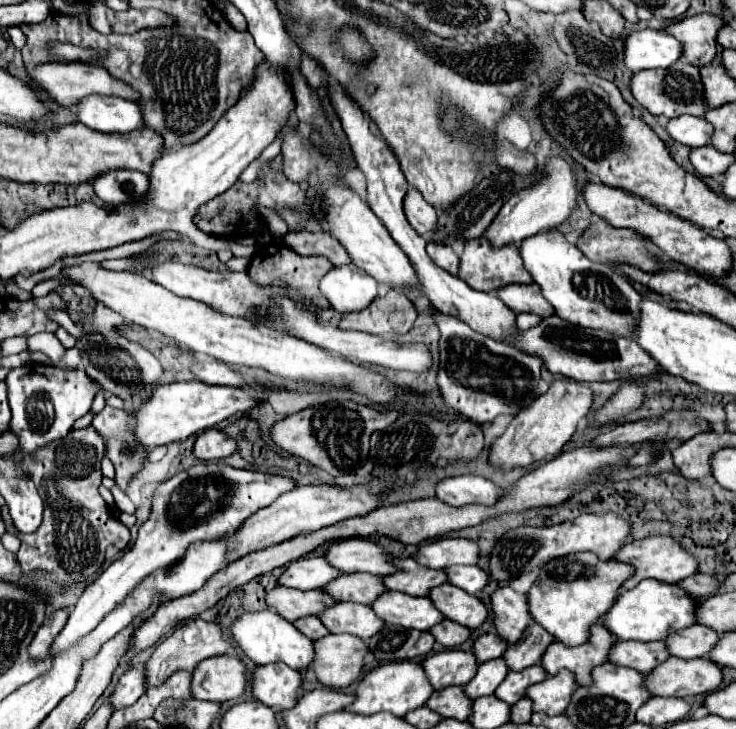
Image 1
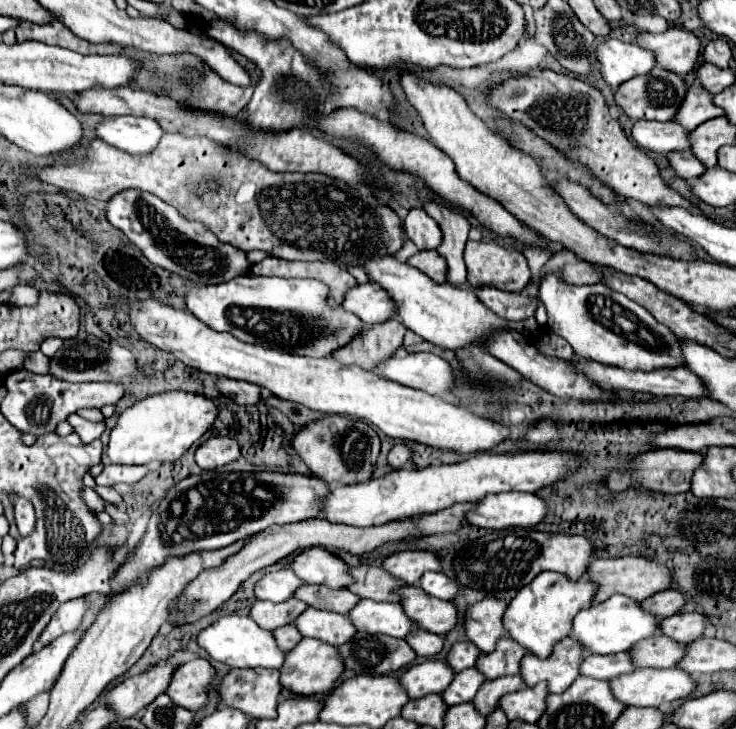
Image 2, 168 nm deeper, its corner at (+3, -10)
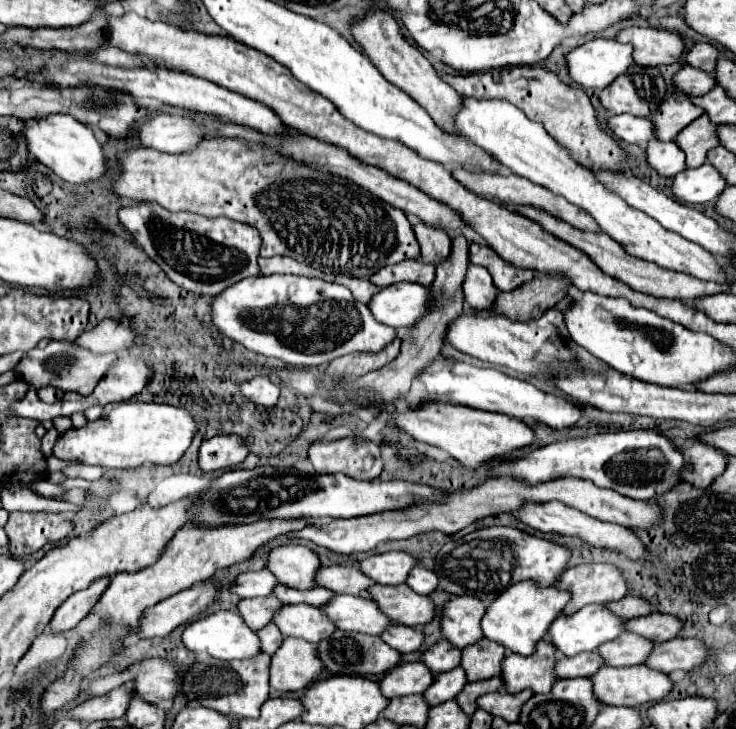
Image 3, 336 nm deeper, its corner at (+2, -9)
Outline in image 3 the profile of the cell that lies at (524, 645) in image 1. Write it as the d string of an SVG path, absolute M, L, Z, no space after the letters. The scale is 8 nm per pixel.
M480 639L480 643L472 647L464 647L462 667L470 681L482 681L482 679L498 677L502 673L504 657L506 657L504 645L490 639Z

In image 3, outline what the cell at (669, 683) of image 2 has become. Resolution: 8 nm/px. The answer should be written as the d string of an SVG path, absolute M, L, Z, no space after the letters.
M634 665L634 667L602 667L596 675L590 677L596 689L596 697L600 699L600 703L604 705L626 705L626 707L634 707L634 705L644 705L650 701L662 701L674 687L672 679L656 669L650 669L646 665Z

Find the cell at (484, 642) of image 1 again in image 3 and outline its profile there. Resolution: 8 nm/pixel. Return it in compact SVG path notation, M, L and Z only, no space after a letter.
M446 639L436 643L432 649L428 649L422 655L422 663L426 663L428 669L434 673L444 673L444 671L456 669L460 665L460 659L462 659L462 649L454 647Z

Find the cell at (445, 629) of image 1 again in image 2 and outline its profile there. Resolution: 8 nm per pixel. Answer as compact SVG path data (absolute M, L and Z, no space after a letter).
M413 628L405 638L417 656L435 656L443 648L443 638L433 632L425 632L423 628Z

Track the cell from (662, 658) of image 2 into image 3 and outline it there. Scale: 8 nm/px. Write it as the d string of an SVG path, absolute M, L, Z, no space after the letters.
M626 631L624 635L620 635L620 639L604 643L604 647L600 647L600 655L604 655L604 661L610 667L632 667L642 665L650 657L654 647L654 641Z

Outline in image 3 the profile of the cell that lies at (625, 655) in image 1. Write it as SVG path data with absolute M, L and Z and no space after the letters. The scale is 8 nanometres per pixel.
M598 651L576 655L576 657L560 657L556 663L556 675L560 679L572 679L572 677L590 677L600 667L604 667L604 659Z

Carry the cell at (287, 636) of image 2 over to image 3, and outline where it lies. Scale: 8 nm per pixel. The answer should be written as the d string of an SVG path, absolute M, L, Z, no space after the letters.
M272 623L272 625L268 625L268 627L264 627L258 635L260 635L262 651L264 651L264 653L268 653L268 655L274 655L274 653L276 653L276 649L280 647L280 643L284 641L282 631L280 631L280 629L276 629L276 625L274 625L274 623Z

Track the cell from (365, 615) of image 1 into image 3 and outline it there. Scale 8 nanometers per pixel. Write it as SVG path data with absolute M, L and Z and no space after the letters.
M286 605L276 613L274 623L286 637L302 637L312 643L320 643L336 631L326 611L312 605Z

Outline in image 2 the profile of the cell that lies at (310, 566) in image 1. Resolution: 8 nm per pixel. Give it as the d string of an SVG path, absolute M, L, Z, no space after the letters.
M291 568L267 572L257 584L255 584L255 598L257 600L271 600L271 602L283 602L293 596L295 588L303 586L303 580L299 580Z

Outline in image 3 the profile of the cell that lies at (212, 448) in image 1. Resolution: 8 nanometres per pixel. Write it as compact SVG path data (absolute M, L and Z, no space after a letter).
M218 435L202 441L200 445L200 469L210 473L216 469L238 465L246 459L248 447L238 435Z

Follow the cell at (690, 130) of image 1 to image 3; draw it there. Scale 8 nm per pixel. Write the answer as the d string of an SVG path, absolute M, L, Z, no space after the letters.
M614 115L608 119L608 125L614 131L614 135L626 143L646 145L652 139L656 139L654 123L650 119L642 119L634 115Z

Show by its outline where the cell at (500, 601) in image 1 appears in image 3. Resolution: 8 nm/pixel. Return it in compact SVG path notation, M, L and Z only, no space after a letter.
M472 595L454 597L444 605L442 635L460 649L478 643L484 637L480 625L484 613L486 605L480 599L474 599Z

